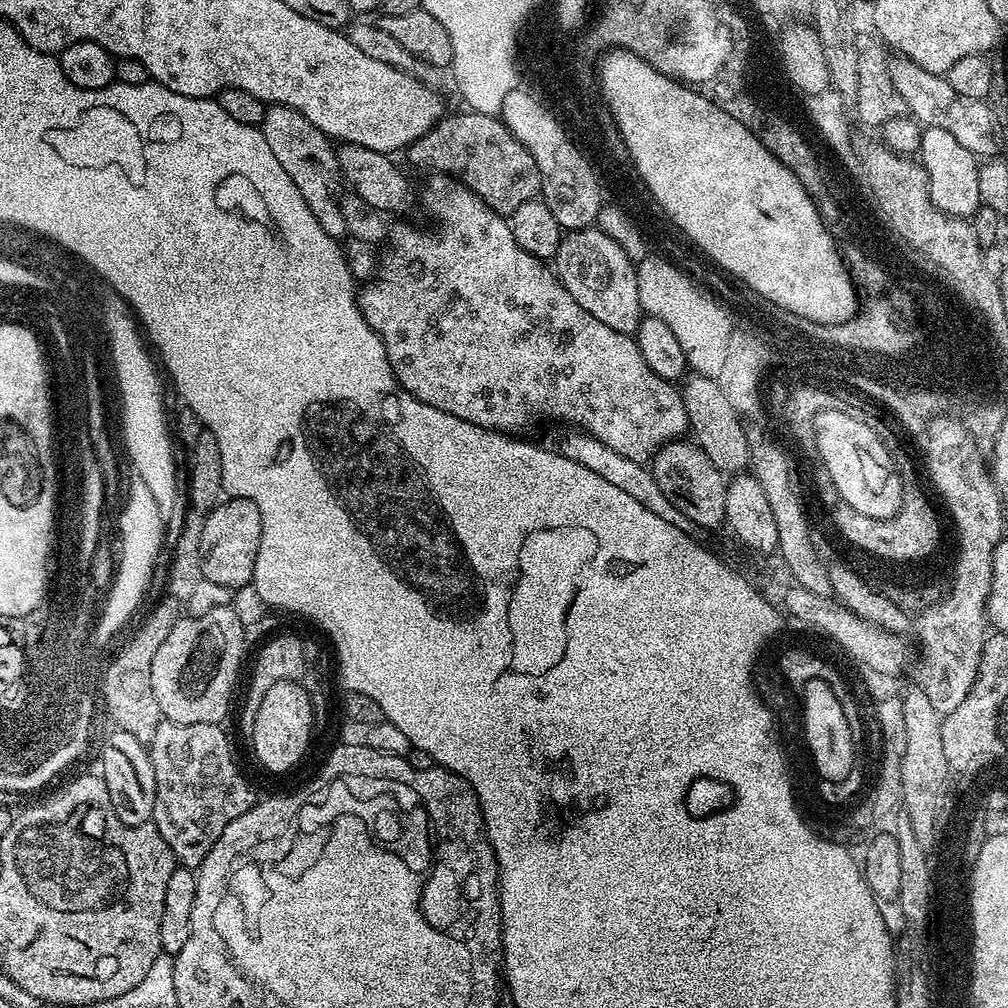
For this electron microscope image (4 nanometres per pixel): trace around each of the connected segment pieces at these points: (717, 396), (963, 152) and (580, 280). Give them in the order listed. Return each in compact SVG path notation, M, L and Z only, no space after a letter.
M689 375L682 384L682 395L686 414L688 415L688 427L694 443L703 450L706 458L714 462L719 472L725 474L740 474L749 467L748 442L745 421L740 413L722 394L721 387L708 376Z
M938 126L925 127L918 159L926 170L930 198L938 210L951 216L971 218L982 206L978 190L978 157L966 150L966 146L961 146L950 130L941 130Z
M598 226L573 229L560 240L554 257L554 271L563 282L565 290L588 314L612 330L633 335L644 317L638 294L635 263Z

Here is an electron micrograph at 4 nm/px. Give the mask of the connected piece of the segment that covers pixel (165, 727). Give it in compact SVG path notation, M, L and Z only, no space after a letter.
M164 720L147 745L154 766L156 797L151 823L176 856L177 865L196 870L226 826L258 800L232 757L232 744L220 724L179 724Z

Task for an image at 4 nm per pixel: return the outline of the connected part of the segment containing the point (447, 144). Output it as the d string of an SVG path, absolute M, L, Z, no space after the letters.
M463 111L457 116L445 115L427 134L408 145L409 162L420 168L432 167L437 173L463 182L501 214L510 214L522 202L537 199L541 191L540 175L530 150L514 138L499 116Z

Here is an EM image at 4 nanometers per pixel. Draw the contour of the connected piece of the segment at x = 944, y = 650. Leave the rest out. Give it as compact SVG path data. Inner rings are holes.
M961 554L956 556L956 573L952 576L952 584L947 589L946 595L937 600L935 604L919 613L916 624L916 632L920 635L920 644L924 647L924 653L920 656L920 680L919 687L930 698L930 706L940 716L948 716L958 706L962 706L962 698L970 694L970 690L976 681L976 675L980 669L980 659L984 653L986 639L986 609L988 596L992 592L992 559L994 554Z

